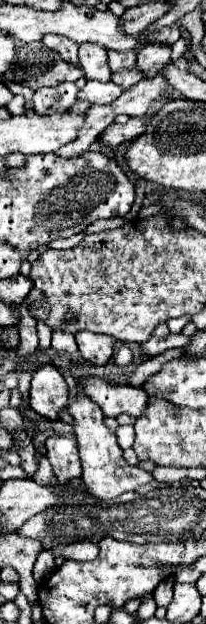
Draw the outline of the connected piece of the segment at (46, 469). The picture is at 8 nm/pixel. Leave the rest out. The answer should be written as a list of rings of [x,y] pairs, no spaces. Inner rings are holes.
[[[46,457],[39,461],[39,468],[33,476],[33,480],[42,485],[55,486],[55,483],[57,483],[52,466]]]

